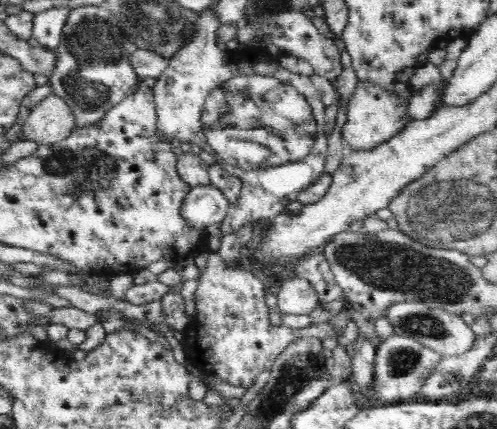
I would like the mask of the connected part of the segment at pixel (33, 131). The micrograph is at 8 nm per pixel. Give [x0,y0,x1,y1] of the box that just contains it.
[22,93,74,146]

